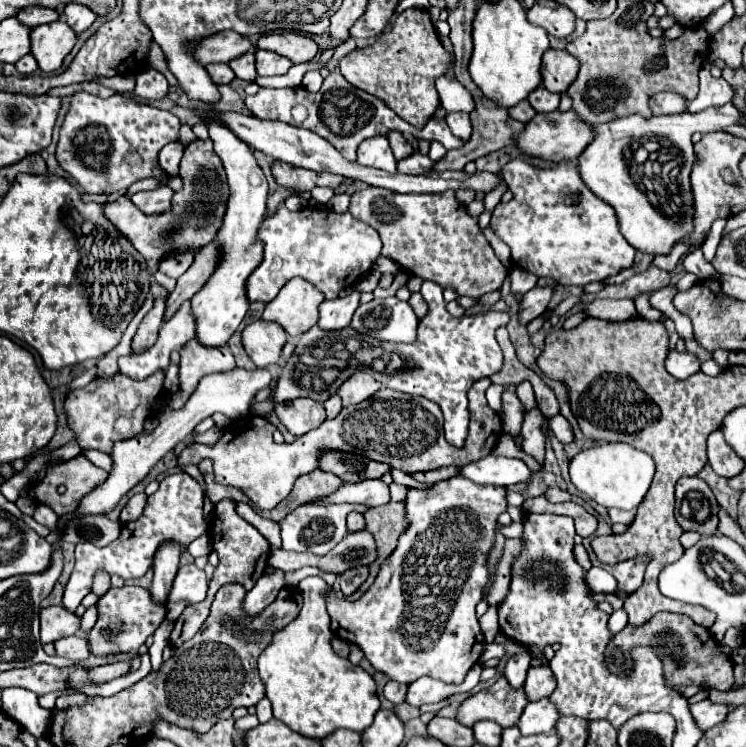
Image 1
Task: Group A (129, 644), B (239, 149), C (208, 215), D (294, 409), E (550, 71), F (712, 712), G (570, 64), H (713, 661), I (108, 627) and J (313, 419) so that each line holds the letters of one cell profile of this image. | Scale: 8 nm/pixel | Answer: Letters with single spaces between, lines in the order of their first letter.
A I
B
C
D J
E G
F
H

